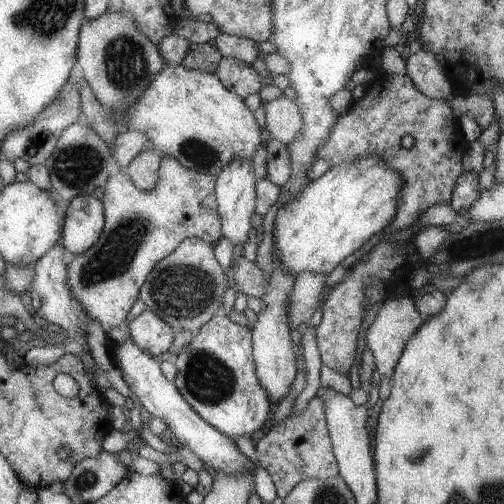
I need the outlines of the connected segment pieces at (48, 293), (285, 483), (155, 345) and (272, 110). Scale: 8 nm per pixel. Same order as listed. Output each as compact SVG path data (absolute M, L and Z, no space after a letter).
M60 240L53 245L41 259L37 259L34 264L34 275L31 281L29 291L29 304L33 306L33 310L39 317L45 320L47 324L59 326L63 331L61 340L53 345L34 347L28 350L23 356L24 363L36 367L37 365L48 365L57 361L63 355L75 355L79 360L87 358L85 350L87 341L85 335L77 332L77 328L81 324L79 319L79 310L73 306L71 302L70 292L66 287L66 265L61 261L61 255L64 248L60 244Z
M312 397L299 416L287 416L279 426L271 427L254 446L255 458L267 471L276 496L283 498L300 480L331 479L338 474L337 463L326 427L321 399Z
M149 309L133 318L127 324L129 338L147 354L154 358L165 353L171 346L174 331L165 324L160 318L157 318Z
M281 96L262 103L258 115L262 125L269 131L271 139L289 145L300 136L303 119L294 100Z

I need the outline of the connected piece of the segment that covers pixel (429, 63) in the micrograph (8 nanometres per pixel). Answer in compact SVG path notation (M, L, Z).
M421 49L409 54L404 63L406 75L412 80L414 87L426 97L443 101L454 93L452 84L444 75L443 67L433 55Z

